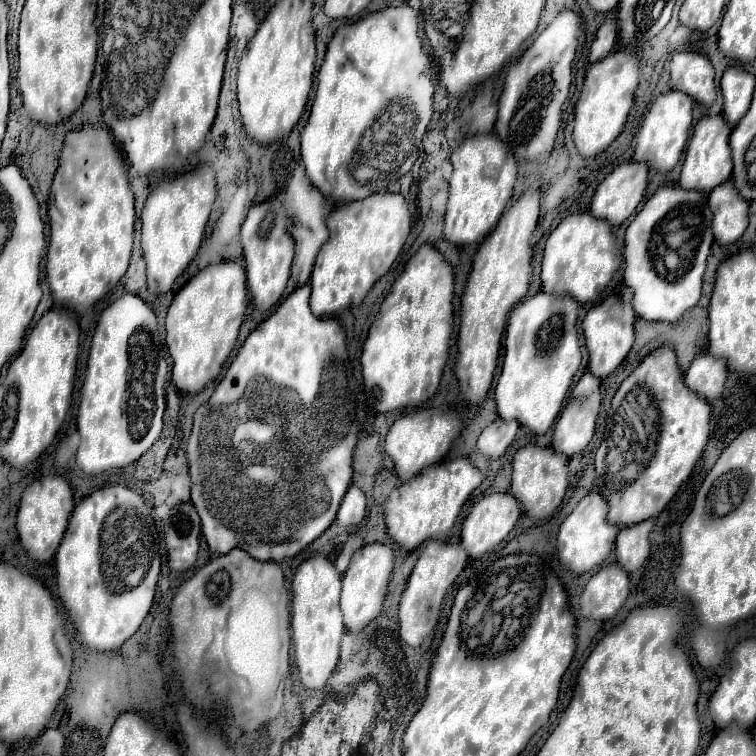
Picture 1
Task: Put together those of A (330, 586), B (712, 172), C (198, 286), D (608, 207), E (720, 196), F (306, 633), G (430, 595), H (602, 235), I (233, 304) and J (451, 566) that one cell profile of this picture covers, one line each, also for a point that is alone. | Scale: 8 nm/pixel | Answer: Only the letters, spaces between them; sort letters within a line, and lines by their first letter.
A F
B
C I
D
E
G J
H

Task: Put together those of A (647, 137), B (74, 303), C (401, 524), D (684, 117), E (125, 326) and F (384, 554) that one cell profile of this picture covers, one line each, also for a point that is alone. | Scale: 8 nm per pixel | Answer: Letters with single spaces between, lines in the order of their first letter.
A D
B
C
E
F

